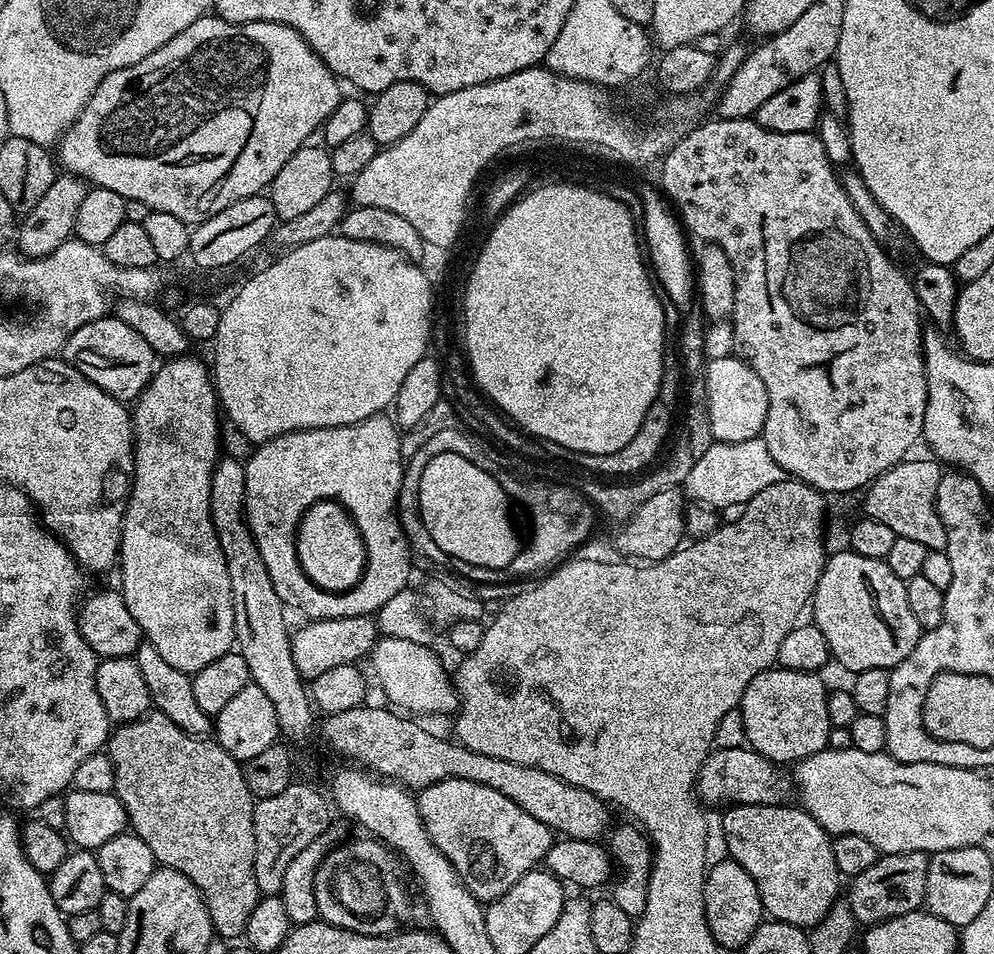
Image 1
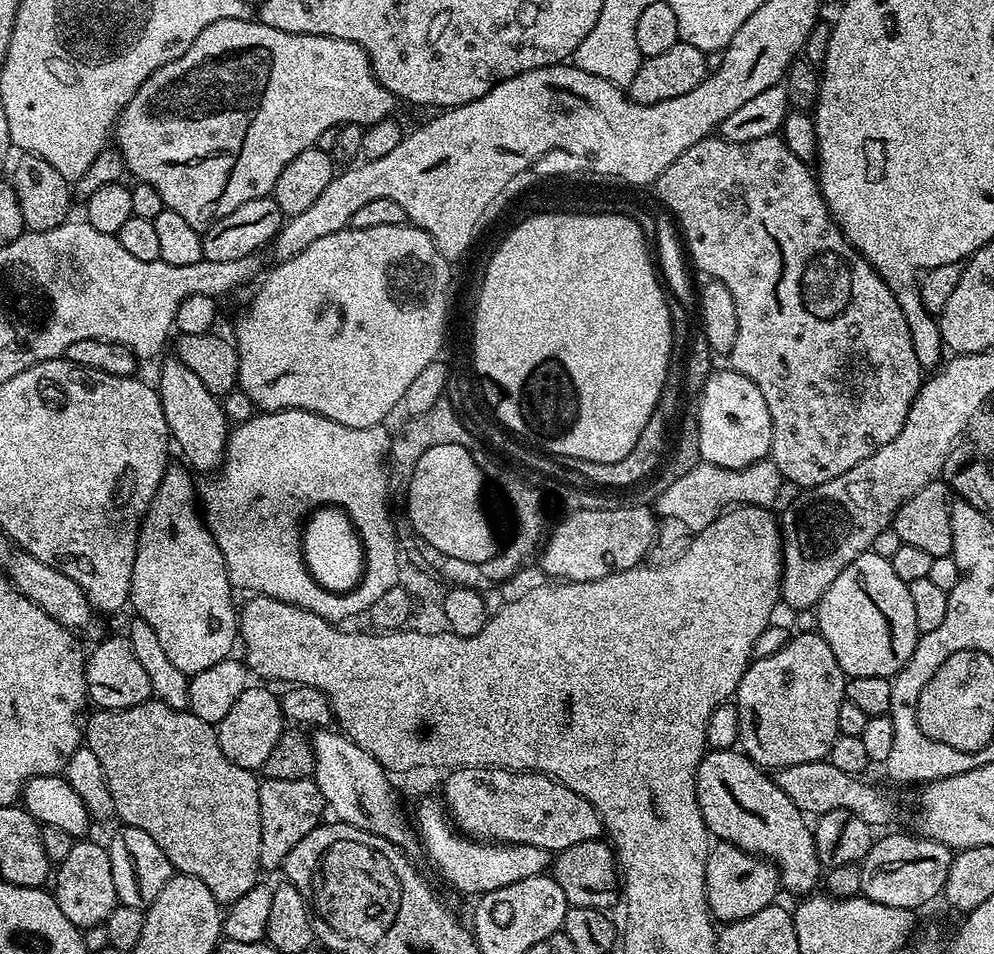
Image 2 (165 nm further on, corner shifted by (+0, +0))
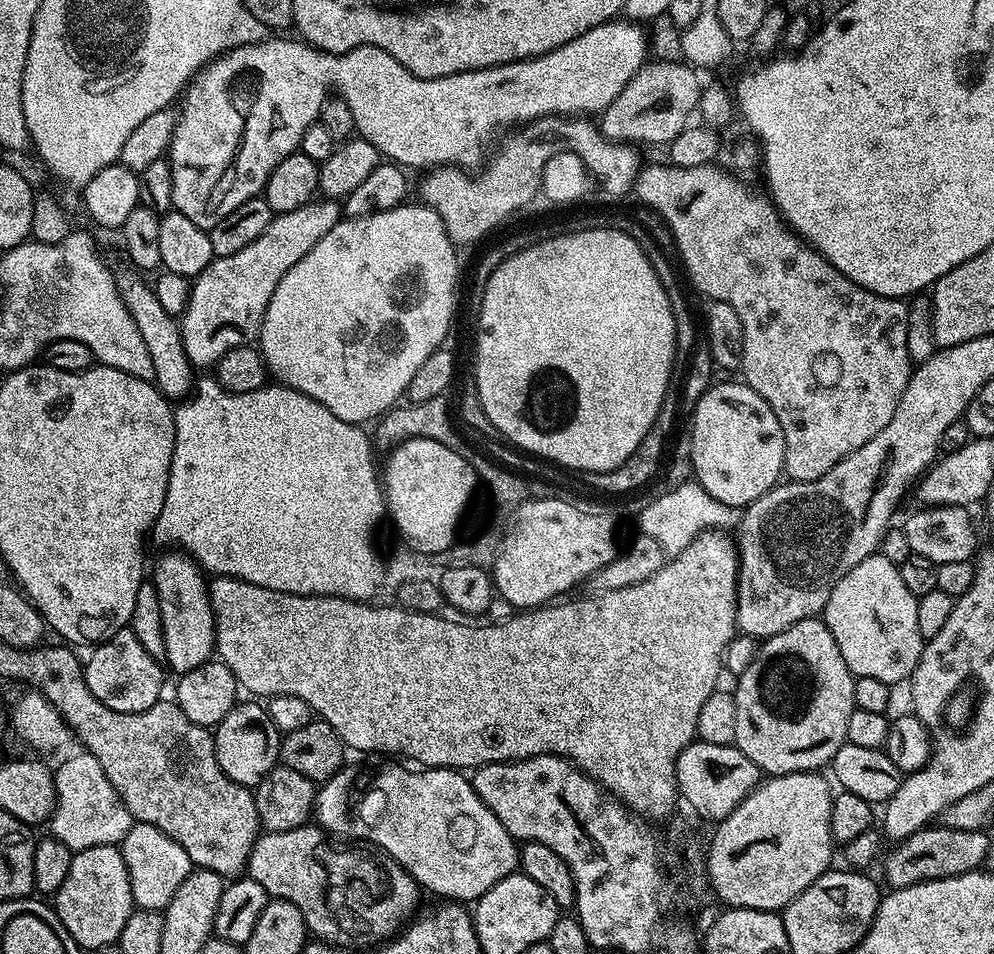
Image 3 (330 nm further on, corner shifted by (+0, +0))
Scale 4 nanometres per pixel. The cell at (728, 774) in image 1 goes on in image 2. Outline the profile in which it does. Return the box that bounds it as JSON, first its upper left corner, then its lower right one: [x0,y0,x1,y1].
[774,758,896,826]

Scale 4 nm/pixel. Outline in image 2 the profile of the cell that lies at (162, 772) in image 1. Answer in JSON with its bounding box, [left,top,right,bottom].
[82,698,262,906]

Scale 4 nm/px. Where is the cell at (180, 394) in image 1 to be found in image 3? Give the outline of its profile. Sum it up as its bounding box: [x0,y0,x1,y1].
[154,550,216,674]

